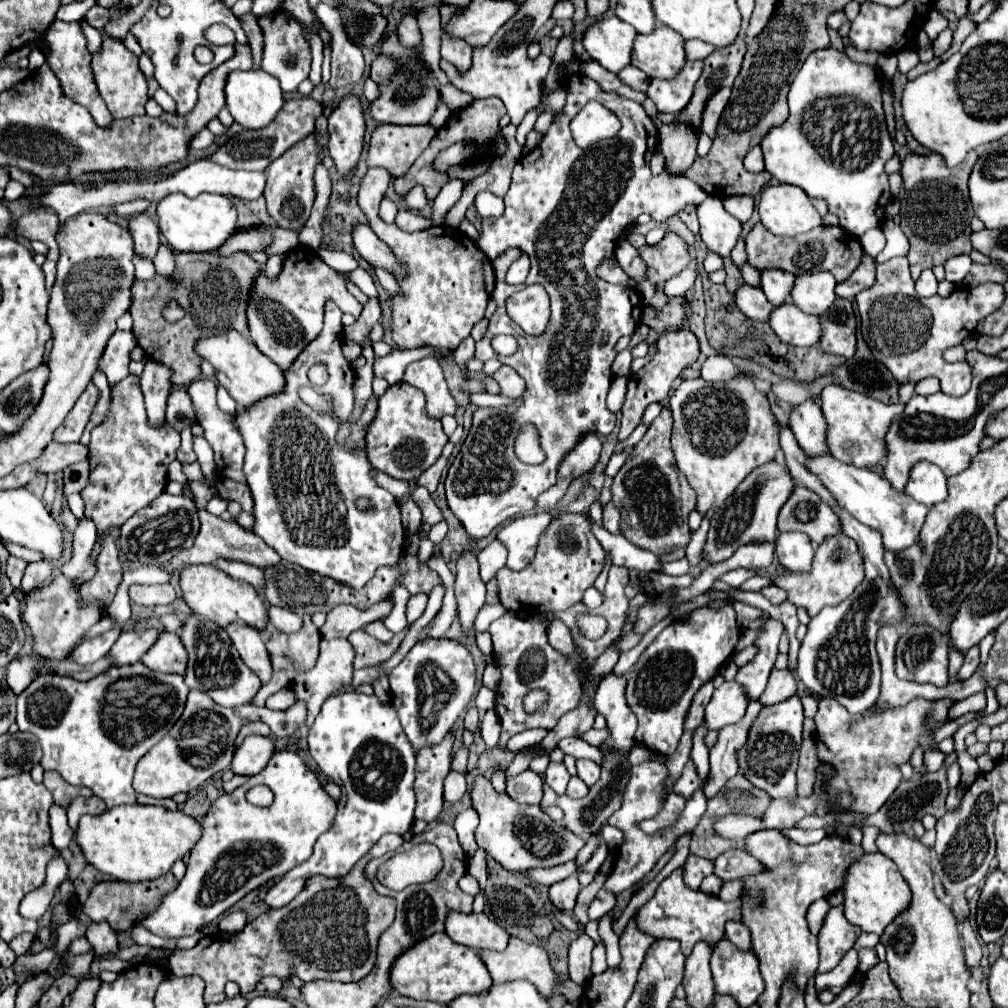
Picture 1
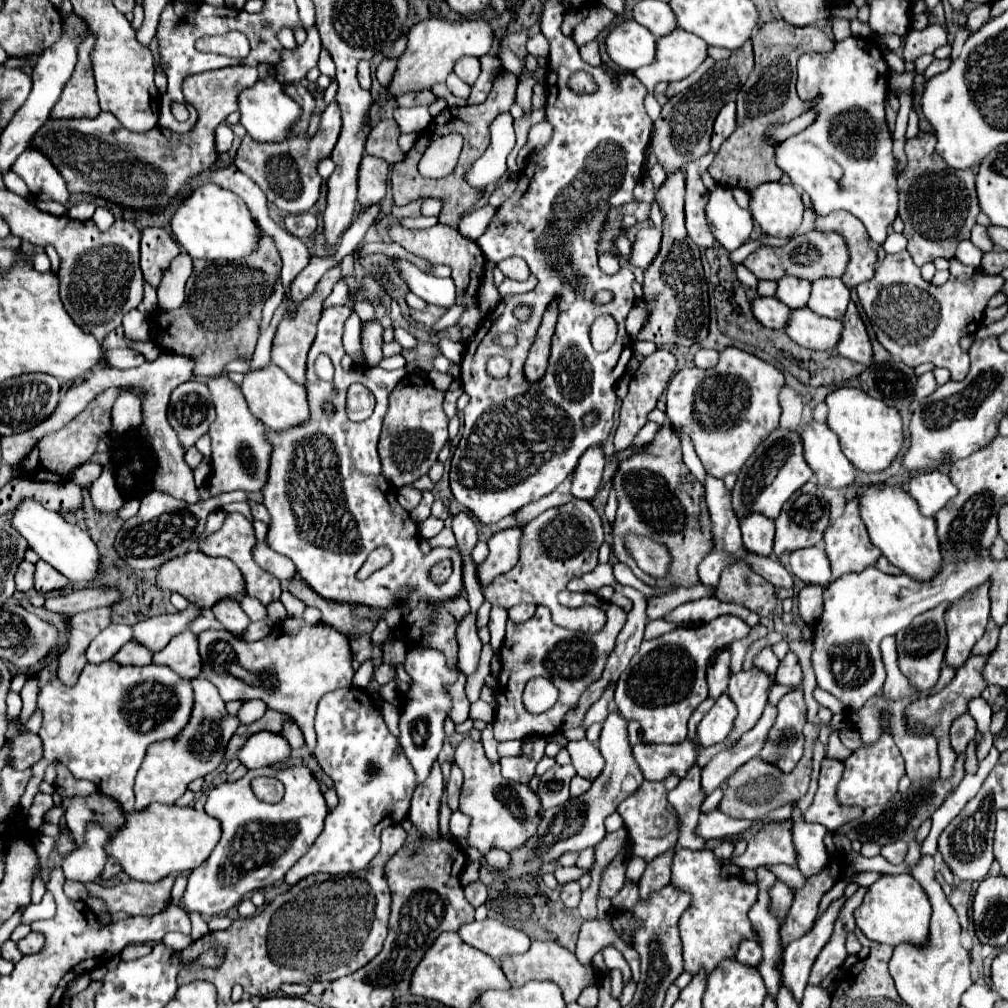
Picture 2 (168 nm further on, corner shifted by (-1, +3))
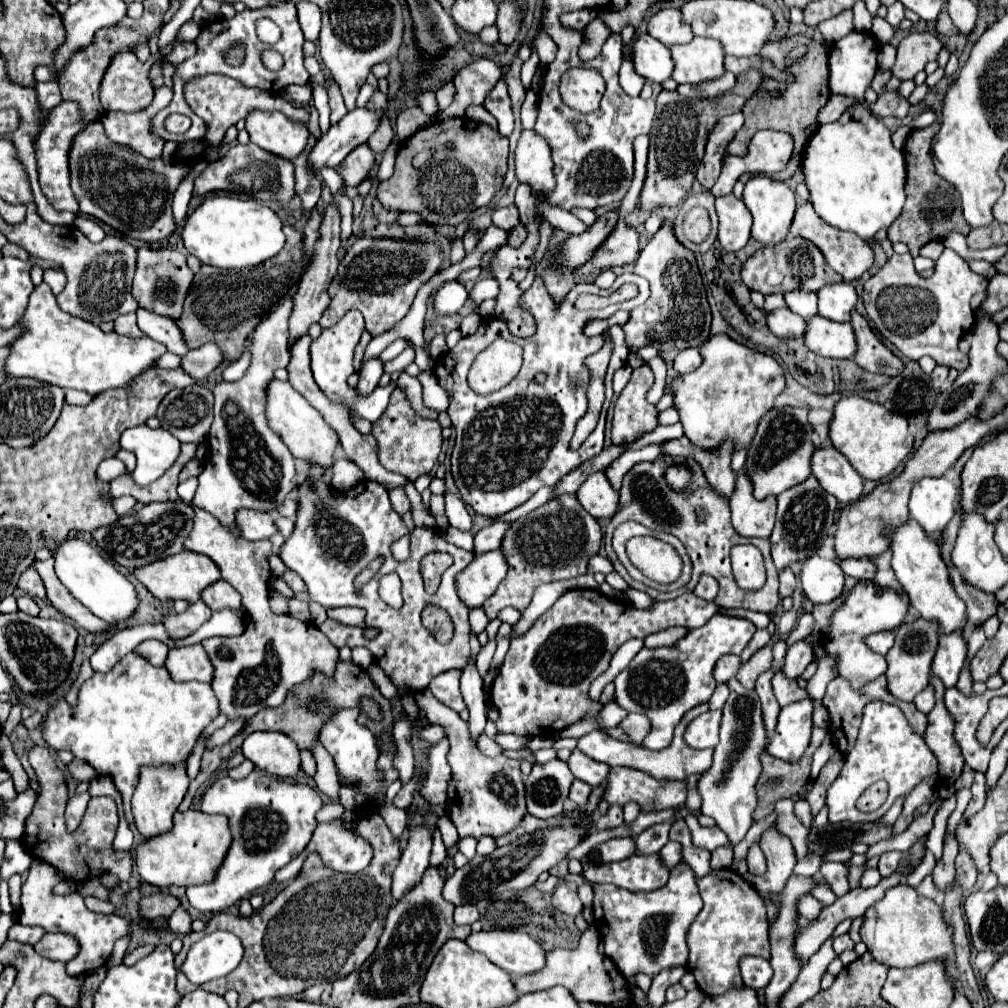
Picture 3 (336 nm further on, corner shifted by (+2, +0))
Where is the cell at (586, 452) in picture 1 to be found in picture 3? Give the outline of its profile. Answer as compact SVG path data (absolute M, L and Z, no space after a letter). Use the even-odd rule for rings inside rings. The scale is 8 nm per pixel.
M604 472L590 474L576 492L578 502L594 518L612 518L618 506L618 492L608 484Z

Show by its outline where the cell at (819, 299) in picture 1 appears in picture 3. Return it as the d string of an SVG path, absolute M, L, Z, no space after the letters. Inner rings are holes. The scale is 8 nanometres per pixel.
M828 284L818 292L818 314L834 320L834 322L848 322L850 312L856 304L856 290L852 284Z

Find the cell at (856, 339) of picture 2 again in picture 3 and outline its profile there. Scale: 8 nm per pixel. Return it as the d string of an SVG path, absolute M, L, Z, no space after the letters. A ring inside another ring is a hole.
M856 310L852 312L850 324L856 332L856 342L858 342L856 356L852 356L852 360L856 360L860 368L886 376L898 376L904 370L904 364L876 338L868 322Z

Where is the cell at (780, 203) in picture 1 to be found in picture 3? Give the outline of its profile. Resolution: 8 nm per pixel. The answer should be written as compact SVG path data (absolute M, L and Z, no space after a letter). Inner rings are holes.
M754 176L746 182L742 200L754 218L754 224L752 224L754 240L762 244L778 244L788 236L790 224L796 214L796 198L786 182L776 182L776 180L770 180L768 176Z

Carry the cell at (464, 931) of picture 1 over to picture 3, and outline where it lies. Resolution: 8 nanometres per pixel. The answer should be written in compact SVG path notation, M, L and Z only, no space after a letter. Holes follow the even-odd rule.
M480 930L466 938L466 944L482 952L490 962L506 970L510 976L522 976L536 972L544 966L542 946L518 930Z

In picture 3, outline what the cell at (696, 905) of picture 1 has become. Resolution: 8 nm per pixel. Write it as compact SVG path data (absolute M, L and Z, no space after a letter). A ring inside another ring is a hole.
M730 868L712 870L710 874L696 878L700 896L704 900L704 908L692 922L688 930L688 964L686 968L694 974L698 988L712 996L724 994L732 984L742 984L738 962L742 956L762 956L770 958L770 940L768 940L768 922L766 922L766 906L756 890L744 882L744 878Z

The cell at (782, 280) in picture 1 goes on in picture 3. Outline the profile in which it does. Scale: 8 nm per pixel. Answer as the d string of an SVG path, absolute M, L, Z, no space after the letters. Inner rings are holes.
M796 290L796 292L786 292L784 294L786 306L802 316L802 318L812 318L818 314L818 298L816 292L804 292L804 290Z

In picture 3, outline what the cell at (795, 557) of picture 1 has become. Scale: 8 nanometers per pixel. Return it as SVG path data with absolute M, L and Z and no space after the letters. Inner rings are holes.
M812 556L800 566L800 582L812 604L828 604L842 594L844 572L834 560Z

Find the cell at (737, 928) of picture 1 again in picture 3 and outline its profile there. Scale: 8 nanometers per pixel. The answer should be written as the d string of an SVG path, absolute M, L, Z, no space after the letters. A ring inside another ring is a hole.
M744 956L744 960L740 960L740 972L744 984L752 988L766 988L772 978L770 962L760 956Z

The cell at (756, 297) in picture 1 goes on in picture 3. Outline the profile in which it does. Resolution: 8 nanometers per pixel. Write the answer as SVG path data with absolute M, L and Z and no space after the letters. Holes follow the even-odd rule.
M778 308L778 312L766 314L766 324L778 338L802 338L806 330L806 320L788 308Z

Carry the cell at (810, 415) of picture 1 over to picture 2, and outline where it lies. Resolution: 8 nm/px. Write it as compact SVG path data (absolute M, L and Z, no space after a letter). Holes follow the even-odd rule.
M809 423L801 437L805 445L805 461L813 469L819 485L845 489L855 481L855 467L841 453L837 435L825 423Z

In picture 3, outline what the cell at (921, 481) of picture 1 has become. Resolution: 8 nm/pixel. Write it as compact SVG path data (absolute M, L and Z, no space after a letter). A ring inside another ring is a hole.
M922 478L910 494L910 518L928 534L942 532L956 512L956 496L958 488L948 478Z

